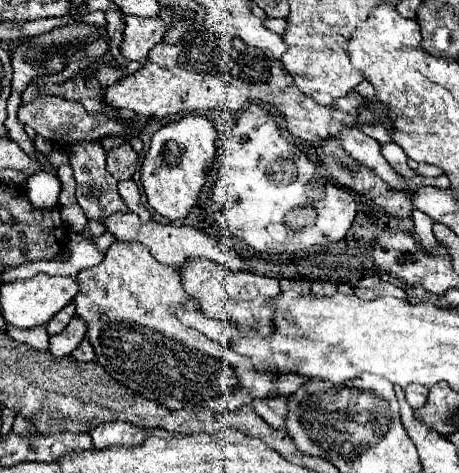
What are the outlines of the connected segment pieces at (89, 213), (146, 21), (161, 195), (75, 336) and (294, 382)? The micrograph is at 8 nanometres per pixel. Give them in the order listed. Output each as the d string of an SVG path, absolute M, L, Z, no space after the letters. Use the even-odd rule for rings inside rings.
M81 142L75 144L69 150L71 156L71 168L75 172L75 182L77 182L77 202L83 208L85 216L91 220L103 220L105 216L113 214L113 212L125 212L127 206L121 200L119 192L117 192L117 180L113 176L109 176L107 168L105 168L105 150L99 142Z
M127 16L125 20L131 20L125 26L125 42L121 44L121 54L127 60L143 60L155 44L163 42L163 34L169 28L169 24L159 16L157 18Z
M197 114L185 116L179 122L171 122L171 124L163 126L163 128L159 128L155 132L155 136L151 140L151 148L149 148L149 152L147 152L145 160L143 160L143 166L141 166L141 184L143 184L143 190L147 194L149 206L157 214L161 214L163 218L167 218L171 222L189 216L191 208L199 200L199 192L207 184L207 172L211 170L211 166L215 162L217 138L219 138L219 134L217 134L215 124L207 116L197 116Z
M73 316L73 320L67 324L67 328L61 334L51 336L49 352L59 358L69 356L79 346L79 342L85 338L85 334L87 334L87 322L81 320L79 316Z
M281 376L275 382L275 390L277 390L277 394L287 396L287 394L293 394L305 380L307 378L303 378L303 376Z

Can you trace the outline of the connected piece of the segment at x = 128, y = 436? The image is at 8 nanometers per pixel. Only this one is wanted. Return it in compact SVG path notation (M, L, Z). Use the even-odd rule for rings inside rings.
M103 422L99 426L95 426L89 436L93 438L95 448L103 450L103 448L129 448L129 446L139 446L141 442L145 442L145 432L129 422Z

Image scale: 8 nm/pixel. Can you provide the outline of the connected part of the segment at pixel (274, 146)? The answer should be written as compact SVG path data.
M251 102L221 142L219 154L223 154L223 168L211 194L215 208L211 216L251 248L257 252L297 252L305 246L345 238L357 214L351 192L316 176L317 164L281 134L275 114L267 114L261 102Z

